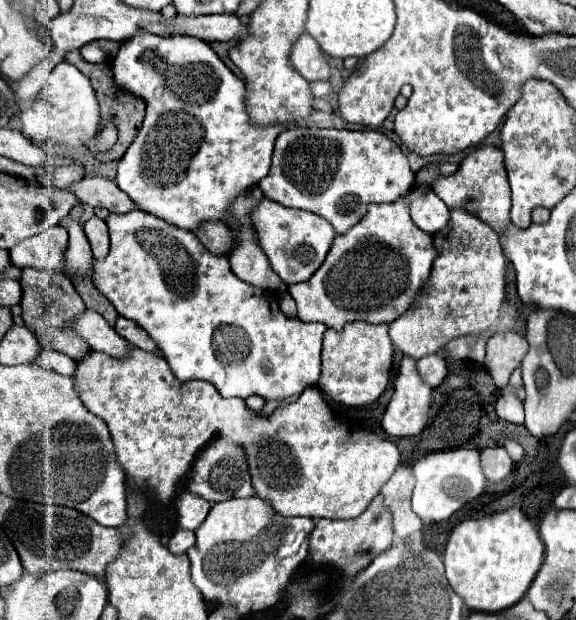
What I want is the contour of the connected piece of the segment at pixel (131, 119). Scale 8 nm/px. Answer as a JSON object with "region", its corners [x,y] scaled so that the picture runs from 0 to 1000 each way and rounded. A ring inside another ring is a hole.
{"region":[[[130,82],[116,85],[116,89],[113,89],[113,98],[127,102],[144,121],[155,124],[155,131],[158,131],[165,150],[168,150],[168,163],[172,163],[175,182],[182,182],[182,189],[193,189],[193,192],[200,195],[203,208],[207,208],[207,224],[203,224],[203,231],[200,231],[186,247],[175,247],[175,250],[172,250],[172,260],[186,263],[186,260],[203,260],[203,256],[210,256],[210,253],[217,250],[220,237],[231,231],[231,224],[234,224],[234,218],[238,218],[238,211],[241,211],[241,205],[245,205],[245,198],[248,198],[252,163],[245,163],[238,153],[220,150],[217,144],[203,140],[203,134],[200,134],[200,127],[196,127],[196,118],[193,118],[193,98],[151,102],[151,98],[148,98],[141,89],[134,89]]]}

